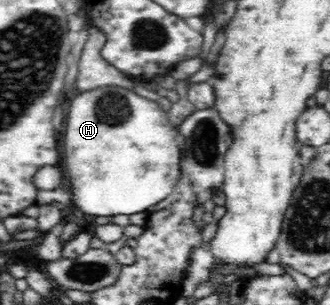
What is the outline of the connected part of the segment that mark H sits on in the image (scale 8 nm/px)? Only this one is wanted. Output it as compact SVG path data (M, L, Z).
M103 86L77 95L65 119L63 155L65 169L69 173L73 203L87 215L133 215L149 211L151 205L163 201L179 179L182 161L179 129L169 122L167 112L152 101L139 96L133 90L119 86Z

